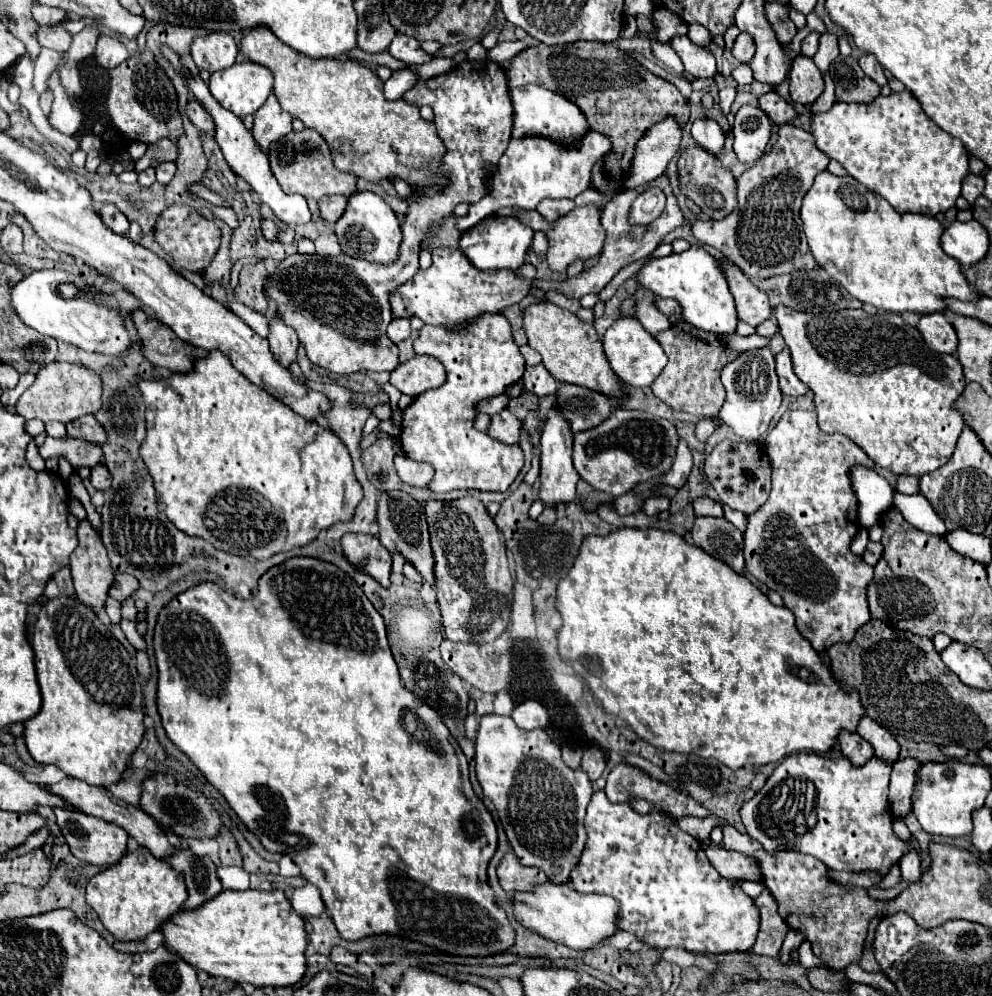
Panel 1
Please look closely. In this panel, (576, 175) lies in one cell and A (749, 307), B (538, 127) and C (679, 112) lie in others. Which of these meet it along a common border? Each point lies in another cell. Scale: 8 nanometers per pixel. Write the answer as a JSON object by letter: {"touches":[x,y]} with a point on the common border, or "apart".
{"A":"apart","B":{"touches":[551,139]},"C":{"touches":[602,136]}}

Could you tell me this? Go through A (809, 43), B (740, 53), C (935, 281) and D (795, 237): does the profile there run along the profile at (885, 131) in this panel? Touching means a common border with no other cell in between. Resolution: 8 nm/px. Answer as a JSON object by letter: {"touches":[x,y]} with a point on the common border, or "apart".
{"A":"apart","B":"apart","C":{"touches":[906,212]},"D":{"touches":[817,148]}}

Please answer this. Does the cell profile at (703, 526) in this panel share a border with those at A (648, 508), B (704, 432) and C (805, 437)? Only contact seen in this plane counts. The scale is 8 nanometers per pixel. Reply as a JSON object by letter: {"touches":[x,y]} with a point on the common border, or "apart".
{"A":"apart","B":"apart","C":{"touches":[744,551]}}

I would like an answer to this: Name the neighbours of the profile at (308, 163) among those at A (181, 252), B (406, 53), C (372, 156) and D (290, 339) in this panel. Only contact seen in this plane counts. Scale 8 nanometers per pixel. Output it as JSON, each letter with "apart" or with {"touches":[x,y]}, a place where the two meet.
{"A":"apart","B":"apart","C":{"touches":[330,152]},"D":"apart"}

